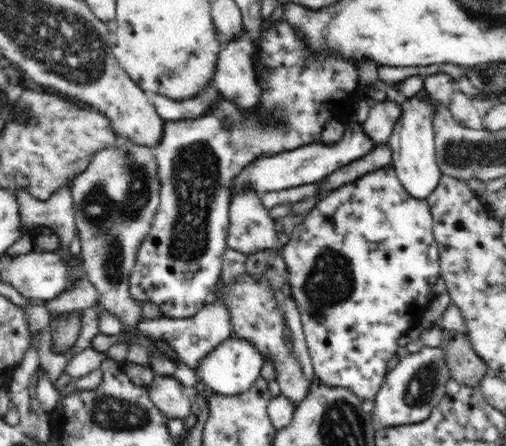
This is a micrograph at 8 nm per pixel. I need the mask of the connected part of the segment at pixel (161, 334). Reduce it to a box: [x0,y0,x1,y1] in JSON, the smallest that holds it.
[137,295,238,368]

